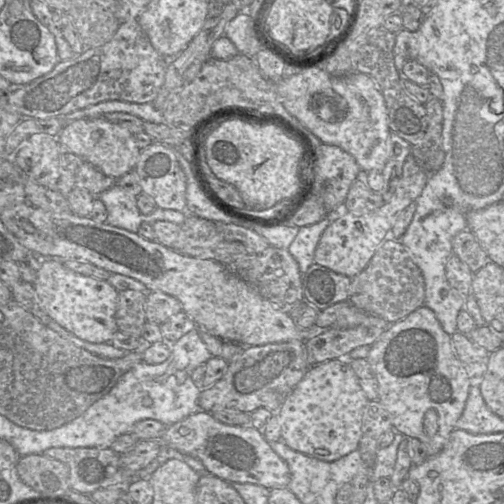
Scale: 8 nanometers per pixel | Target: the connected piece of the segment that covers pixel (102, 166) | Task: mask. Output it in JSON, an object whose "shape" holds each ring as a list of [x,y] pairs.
{"shape":[[[104,117],[71,121],[62,128],[57,138],[70,152],[114,179],[134,170],[141,152],[134,141],[133,134],[128,129],[109,122]]]}

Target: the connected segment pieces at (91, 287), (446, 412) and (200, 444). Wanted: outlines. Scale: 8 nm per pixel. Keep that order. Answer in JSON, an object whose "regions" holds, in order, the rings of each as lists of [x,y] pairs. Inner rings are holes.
{"regions":[[[[43,259],[33,286],[44,312],[78,338],[110,343],[119,330],[115,318],[119,292],[106,280],[76,273],[54,259]]],[[[423,305],[404,319],[391,324],[370,346],[367,361],[376,378],[378,401],[390,414],[393,430],[421,441],[426,446],[428,457],[439,454],[456,428],[471,386],[467,372],[453,348],[451,335],[445,332],[433,310]],[[430,409],[438,414],[438,430],[433,436],[428,436],[424,430],[424,417]]],[[[199,410],[168,426],[160,441],[182,454],[199,459],[209,474],[229,483],[251,483],[269,490],[288,487],[290,483],[286,462],[273,451],[262,431],[251,425],[227,425],[217,421],[210,412]]]]}

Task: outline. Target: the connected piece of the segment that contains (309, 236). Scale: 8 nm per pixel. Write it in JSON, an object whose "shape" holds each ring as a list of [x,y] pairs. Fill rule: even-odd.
{"shape":[[[326,216],[315,224],[300,227],[295,239],[288,247],[287,250],[297,261],[302,275],[315,263],[314,253],[316,247],[323,232],[332,220],[333,217]]]}

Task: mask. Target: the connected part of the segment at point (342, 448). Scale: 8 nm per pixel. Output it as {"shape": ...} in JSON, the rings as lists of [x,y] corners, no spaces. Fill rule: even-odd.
{"shape":[[[340,358],[311,366],[276,412],[281,427],[281,441],[292,450],[326,462],[336,461],[358,450],[363,415],[369,400],[349,361]]]}

